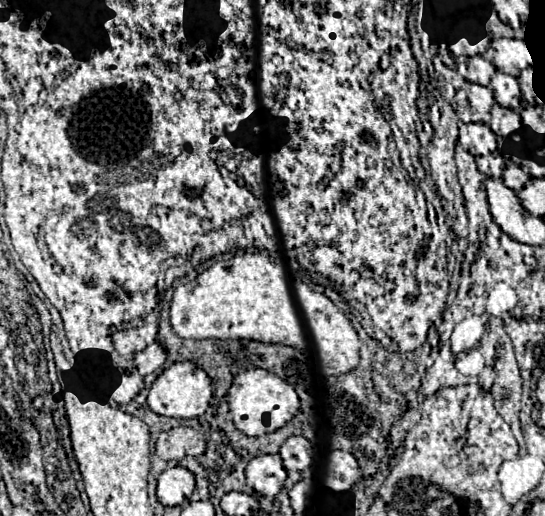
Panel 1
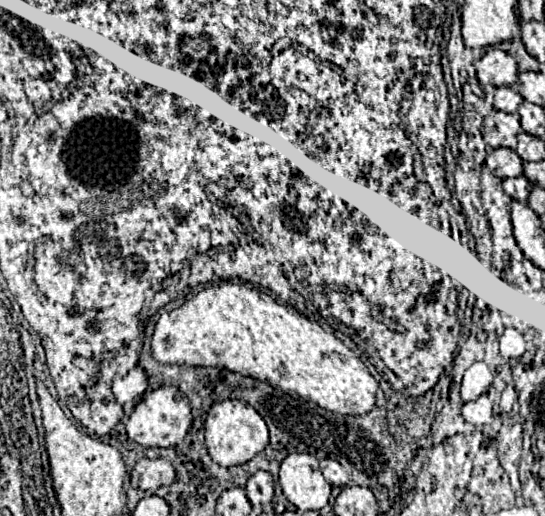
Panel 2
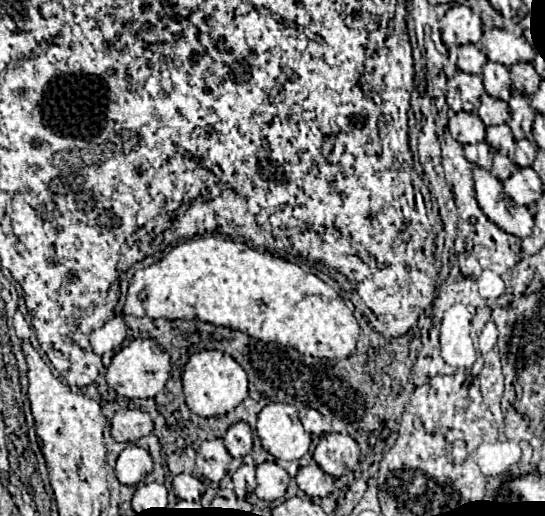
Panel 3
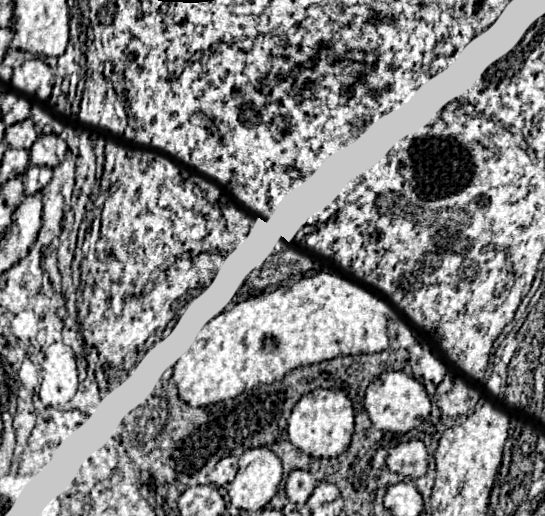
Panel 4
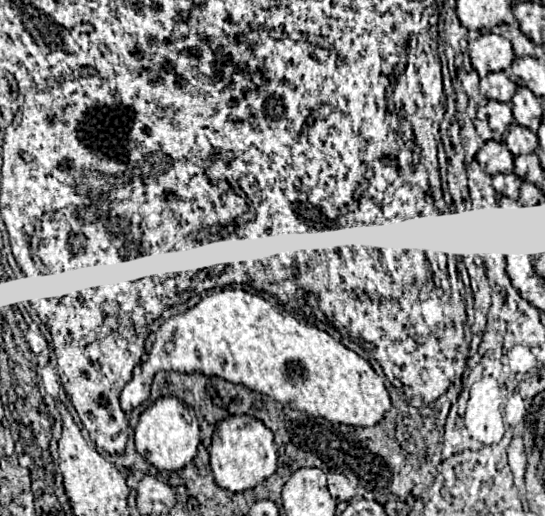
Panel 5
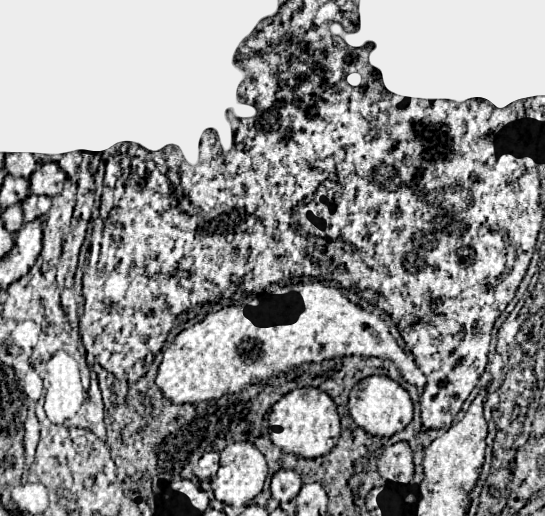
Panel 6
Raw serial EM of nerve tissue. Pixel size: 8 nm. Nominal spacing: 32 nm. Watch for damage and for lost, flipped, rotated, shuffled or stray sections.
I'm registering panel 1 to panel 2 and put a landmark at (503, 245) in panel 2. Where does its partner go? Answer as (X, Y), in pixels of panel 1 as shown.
(479, 222)

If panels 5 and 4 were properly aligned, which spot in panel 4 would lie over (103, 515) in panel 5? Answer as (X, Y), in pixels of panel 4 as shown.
(461, 481)

